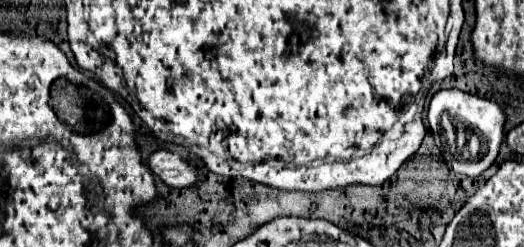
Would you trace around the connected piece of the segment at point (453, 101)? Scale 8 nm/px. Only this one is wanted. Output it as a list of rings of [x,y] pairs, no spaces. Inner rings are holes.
[[[440,89],[430,101],[428,121],[438,149],[454,173],[478,177],[496,161],[506,125],[506,113],[498,103],[458,89]]]

